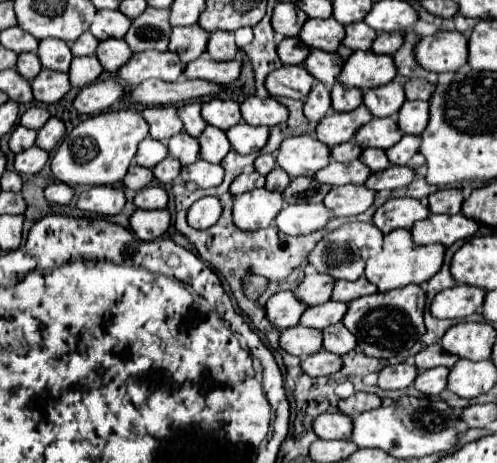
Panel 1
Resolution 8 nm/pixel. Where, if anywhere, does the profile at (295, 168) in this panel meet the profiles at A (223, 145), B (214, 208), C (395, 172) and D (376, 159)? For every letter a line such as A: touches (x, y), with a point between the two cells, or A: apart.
A: apart
B: apart
C: apart
D: apart

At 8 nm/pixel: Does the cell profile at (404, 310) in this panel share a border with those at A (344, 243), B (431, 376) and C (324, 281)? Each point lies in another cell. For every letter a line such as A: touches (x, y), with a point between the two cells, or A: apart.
A: apart
B: apart
C: apart

